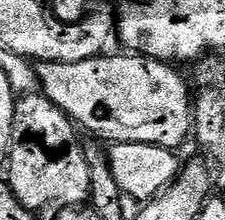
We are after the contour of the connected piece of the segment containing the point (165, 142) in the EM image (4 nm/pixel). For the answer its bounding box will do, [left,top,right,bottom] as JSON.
[35,53,195,149]

